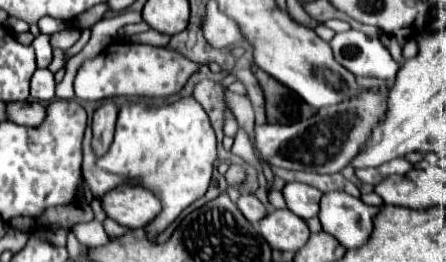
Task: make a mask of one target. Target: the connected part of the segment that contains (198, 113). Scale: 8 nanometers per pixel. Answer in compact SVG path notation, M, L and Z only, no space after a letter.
M190 96L166 106L122 106L112 146L102 158L96 158L90 150L90 128L86 128L82 142L82 174L96 196L102 196L104 192L128 180L136 180L160 198L162 210L158 218L144 226L146 238L150 242L156 242L158 234L162 234L186 206L206 194L212 180L214 160L214 130L204 108L198 106L198 102Z

